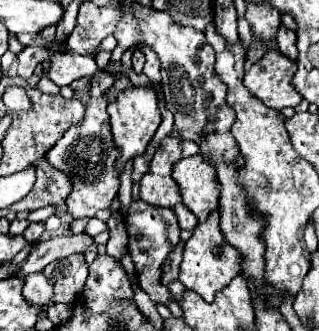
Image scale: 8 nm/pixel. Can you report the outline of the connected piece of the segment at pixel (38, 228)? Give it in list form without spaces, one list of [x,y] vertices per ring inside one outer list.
[[[37,222],[37,224],[29,224],[29,228],[23,232],[23,238],[25,238],[29,244],[35,244],[35,242],[41,238],[43,230],[45,230],[45,226],[43,226],[41,222]]]

